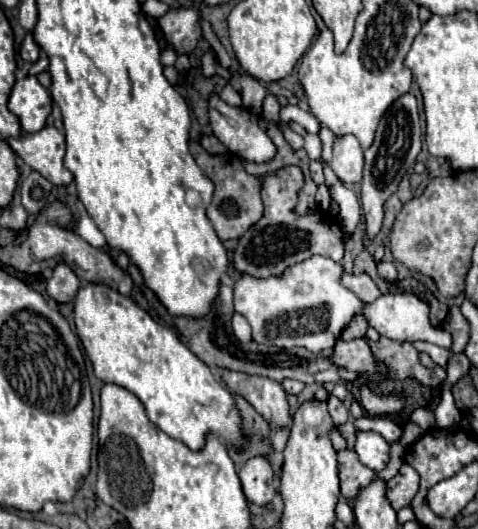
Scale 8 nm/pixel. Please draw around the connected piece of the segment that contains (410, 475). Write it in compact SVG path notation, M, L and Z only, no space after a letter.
M404 463L398 475L388 481L388 499L396 511L406 507L414 499L414 495L418 493L418 481L418 473L408 463Z

